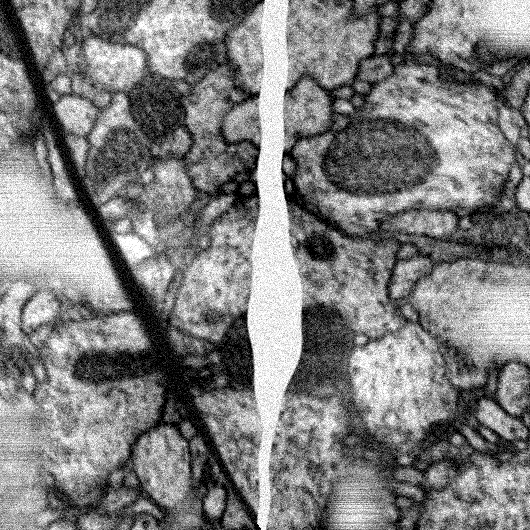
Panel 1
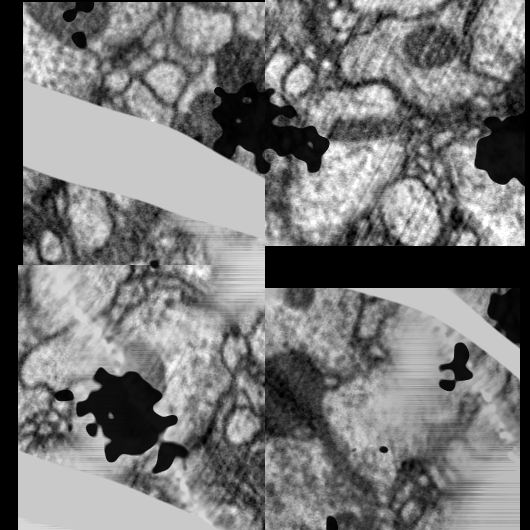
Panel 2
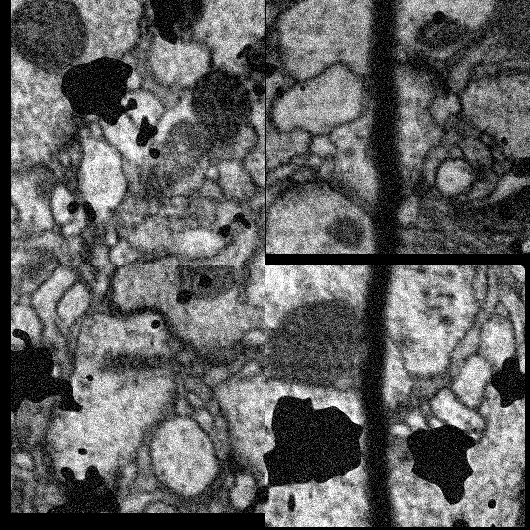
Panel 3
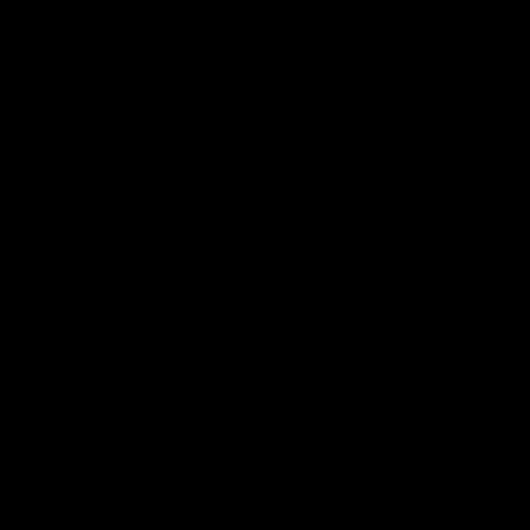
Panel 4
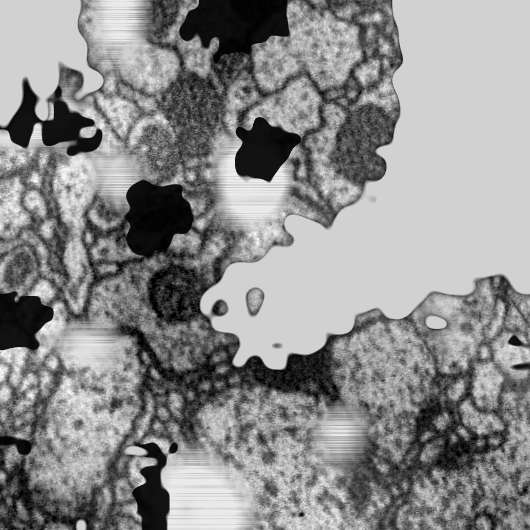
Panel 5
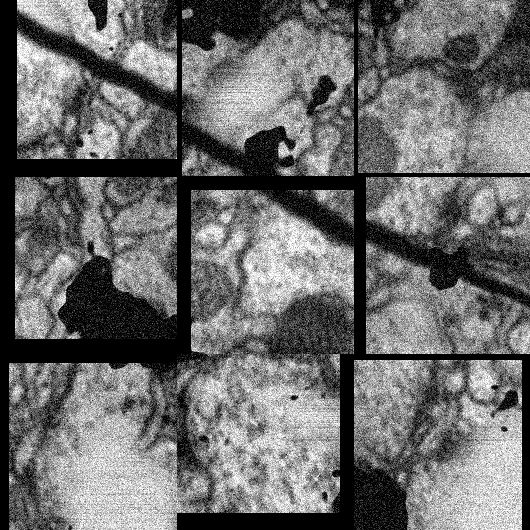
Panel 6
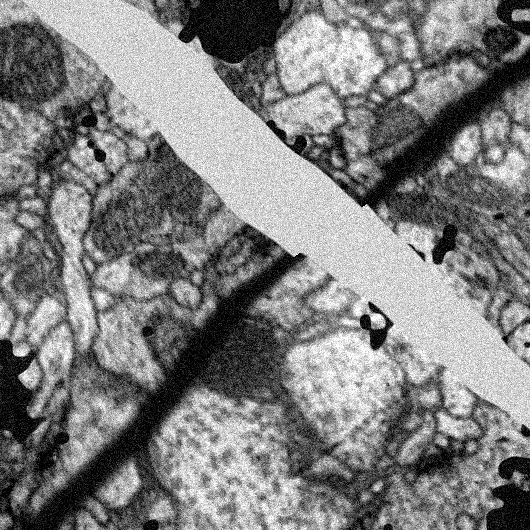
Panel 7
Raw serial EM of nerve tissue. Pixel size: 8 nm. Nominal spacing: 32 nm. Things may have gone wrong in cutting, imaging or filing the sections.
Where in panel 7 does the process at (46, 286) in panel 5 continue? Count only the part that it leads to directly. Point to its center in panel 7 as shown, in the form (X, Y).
(51, 311)

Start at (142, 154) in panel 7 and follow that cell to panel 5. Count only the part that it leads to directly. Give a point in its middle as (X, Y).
(148, 104)

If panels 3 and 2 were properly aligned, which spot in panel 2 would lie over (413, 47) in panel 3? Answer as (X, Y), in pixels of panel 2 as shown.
(208, 287)

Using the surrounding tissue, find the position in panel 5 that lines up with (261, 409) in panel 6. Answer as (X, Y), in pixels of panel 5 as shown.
(270, 436)

